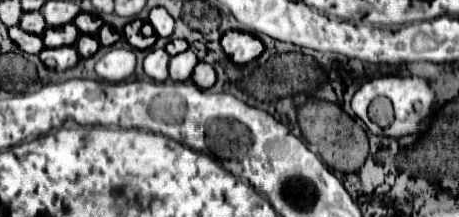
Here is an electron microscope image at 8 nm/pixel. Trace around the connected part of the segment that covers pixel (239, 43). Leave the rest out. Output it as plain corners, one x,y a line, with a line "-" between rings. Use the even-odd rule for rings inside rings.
230,30
222,36
222,48
234,64
248,64
264,52
264,44
248,32

